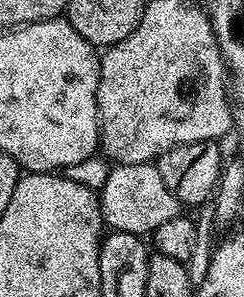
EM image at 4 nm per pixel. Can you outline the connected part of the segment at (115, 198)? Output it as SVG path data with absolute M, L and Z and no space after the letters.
M154 162L142 163L141 165L125 165L124 163L114 164L110 168L112 171L103 179L103 188L98 188L99 208L103 214L104 224L112 232L124 231L127 234L138 235L140 237L150 236L165 221L173 221L181 213L181 204L173 193L169 193L169 185L165 185L158 166Z

